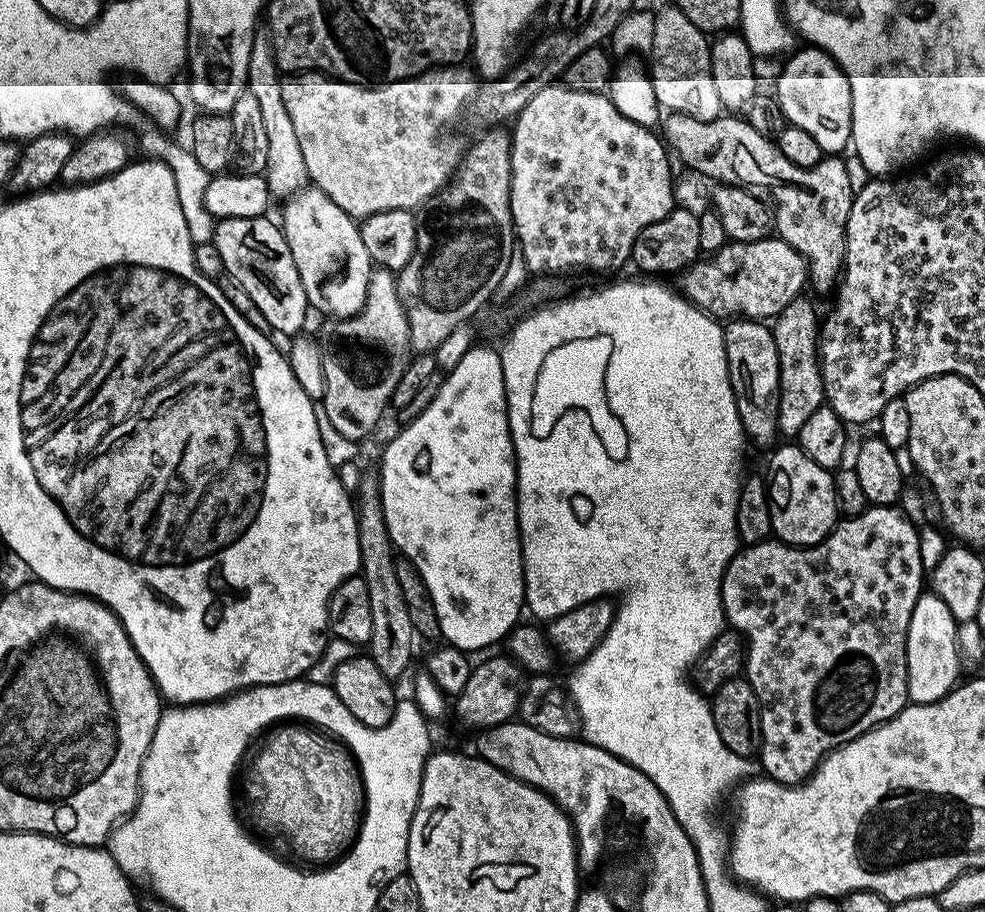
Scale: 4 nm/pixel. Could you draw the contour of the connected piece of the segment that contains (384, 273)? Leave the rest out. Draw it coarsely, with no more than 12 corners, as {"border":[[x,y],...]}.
{"border":[[373,271],[359,314],[318,343],[323,404],[364,442],[412,352],[396,276]]}

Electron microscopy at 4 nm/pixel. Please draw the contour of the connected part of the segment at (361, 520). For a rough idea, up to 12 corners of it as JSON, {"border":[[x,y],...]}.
{"border":[[380,477],[354,491],[360,572],[374,621],[366,652],[388,680],[418,633],[398,586]]}

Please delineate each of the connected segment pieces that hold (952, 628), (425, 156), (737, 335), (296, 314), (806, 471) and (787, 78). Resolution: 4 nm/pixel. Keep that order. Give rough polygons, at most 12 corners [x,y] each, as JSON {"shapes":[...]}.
{"shapes":[[[925,591],[906,638],[911,703],[938,702],[961,679],[957,623]],[[281,79],[309,181],[353,218],[419,209],[478,87]],[[767,323],[723,329],[745,437],[778,440],[778,346]],[[226,218],[210,239],[269,329],[310,313],[283,227]],[[795,443],[766,471],[772,536],[821,544],[838,523],[833,473]],[[821,48],[785,62],[784,119],[826,154],[852,139],[850,82]]]}

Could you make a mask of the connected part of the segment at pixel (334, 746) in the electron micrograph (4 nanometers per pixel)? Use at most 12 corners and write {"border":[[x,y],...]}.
{"border":[[280,726],[248,796],[324,866],[360,831],[360,765],[339,739]]}

